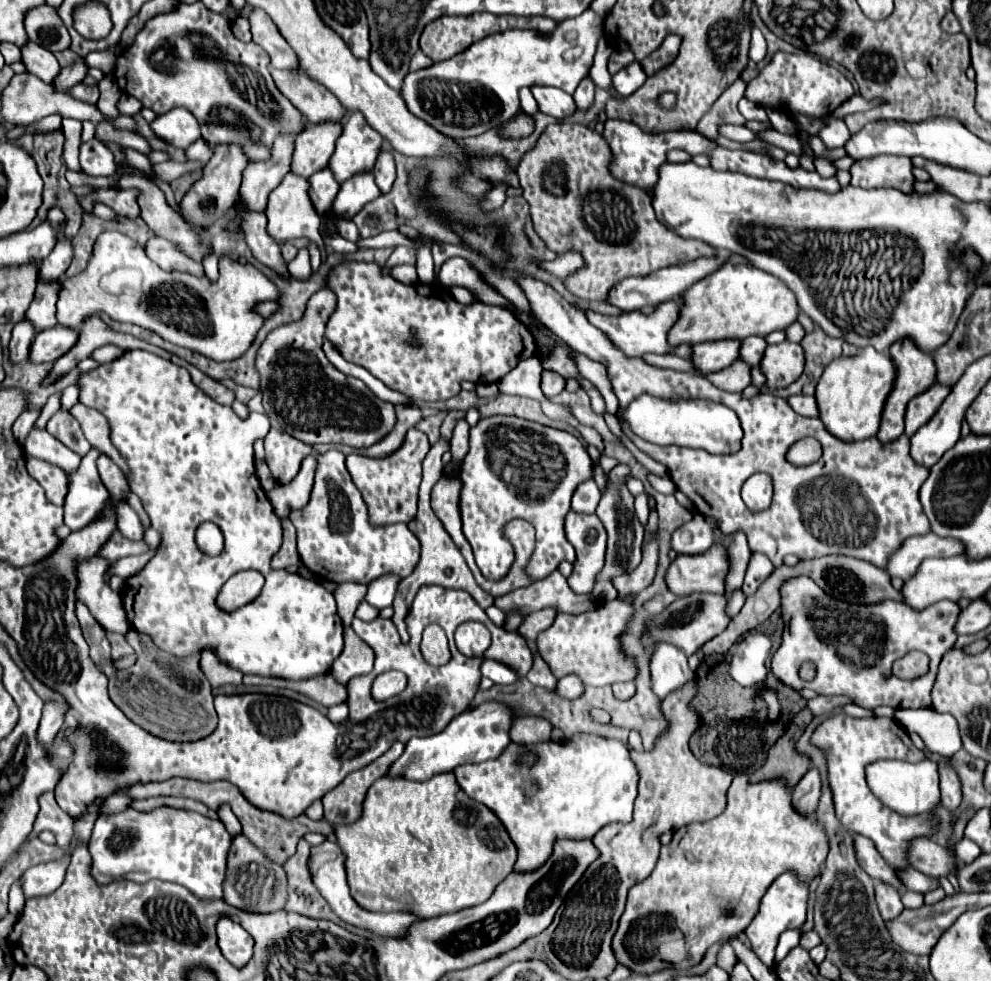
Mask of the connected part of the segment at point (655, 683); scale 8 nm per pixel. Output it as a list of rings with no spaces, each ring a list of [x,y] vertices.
[[[667,643],[657,647],[651,659],[651,691],[659,701],[663,701],[673,691],[685,687],[693,679],[693,671],[689,671],[687,657]]]

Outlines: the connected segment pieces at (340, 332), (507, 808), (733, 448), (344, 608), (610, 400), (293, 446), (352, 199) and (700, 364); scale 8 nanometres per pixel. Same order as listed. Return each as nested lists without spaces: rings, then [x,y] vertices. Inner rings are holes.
[[[341,263],[331,271],[327,287],[333,289],[337,295],[337,309],[329,317],[325,329],[327,339],[339,349],[339,353],[347,361],[365,367],[387,387],[397,389],[411,399],[445,401],[461,391],[461,381],[495,383],[505,373],[509,373],[521,359],[537,355],[537,345],[533,341],[531,331],[511,311],[479,301],[463,305],[453,299],[449,289],[435,283],[399,283],[393,277],[383,277],[379,265],[375,263]],[[413,327],[417,329],[417,337],[421,341],[419,347],[403,343],[411,337]]]
[[[591,735],[573,737],[565,745],[547,741],[543,745],[519,747],[517,743],[511,743],[499,759],[459,765],[453,769],[453,775],[471,799],[489,807],[505,825],[519,851],[515,861],[517,873],[531,873],[543,867],[559,839],[593,839],[601,827],[615,821],[629,821],[637,795],[637,771],[629,759],[629,747],[615,739]],[[517,755],[521,765],[515,763]],[[531,763],[535,765],[531,767]]]
[[[641,395],[635,399],[621,417],[629,423],[635,435],[651,441],[655,445],[681,445],[681,447],[701,447],[709,453],[717,455],[731,455],[741,449],[743,429],[735,411],[723,407],[721,403],[705,401],[705,399],[679,399],[679,401],[665,401],[655,399],[651,395]]]
[[[354,582],[341,583],[333,591],[337,607],[339,607],[339,617],[343,619],[343,625],[351,625],[355,607],[359,605],[367,593],[368,586]]]
[[[571,351],[569,355],[575,359],[575,365],[577,365],[577,369],[579,369],[579,375],[581,375],[583,379],[589,379],[589,381],[601,391],[601,395],[603,395],[603,399],[605,399],[605,405],[607,405],[607,413],[609,413],[609,415],[615,415],[619,405],[617,405],[617,399],[615,399],[609,383],[607,383],[607,375],[605,375],[605,371],[603,371],[603,365],[599,365],[599,363],[595,363],[595,361],[589,361],[585,355],[579,355],[577,351]]]
[[[271,429],[263,443],[269,469],[275,481],[281,485],[291,483],[291,479],[299,473],[299,463],[313,451],[311,445],[301,443],[299,439],[277,429]]]
[[[371,173],[355,175],[355,179],[349,179],[341,185],[331,209],[321,217],[323,221],[323,235],[337,235],[335,217],[337,219],[351,219],[357,211],[361,211],[369,201],[377,199],[381,189],[375,185]]]
[[[725,339],[723,343],[699,343],[691,347],[691,363],[697,373],[707,375],[729,367],[739,357],[739,343]]]

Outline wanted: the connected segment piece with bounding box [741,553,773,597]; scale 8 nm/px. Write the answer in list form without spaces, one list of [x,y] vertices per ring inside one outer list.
[[[753,553],[747,575],[745,575],[745,583],[741,587],[745,597],[753,595],[757,591],[757,587],[767,579],[767,575],[771,575],[771,571],[773,571],[771,559],[767,559],[767,555],[763,555],[763,553]]]

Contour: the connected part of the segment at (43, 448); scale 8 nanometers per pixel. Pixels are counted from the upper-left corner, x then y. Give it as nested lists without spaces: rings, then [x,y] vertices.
[[[31,429],[31,433],[25,439],[25,449],[31,457],[49,461],[61,467],[67,474],[74,472],[81,462],[81,457],[77,457],[73,451],[63,447],[63,443],[59,443],[47,431],[39,431],[39,429]]]

